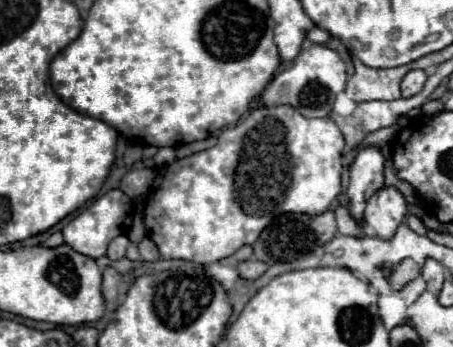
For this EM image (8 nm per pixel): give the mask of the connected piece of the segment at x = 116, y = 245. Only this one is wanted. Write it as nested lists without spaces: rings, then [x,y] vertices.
[[[126,234],[116,236],[116,238],[108,244],[108,254],[106,254],[106,256],[108,256],[110,260],[120,260],[120,258],[124,258],[128,244],[130,244],[130,240],[128,240]]]

